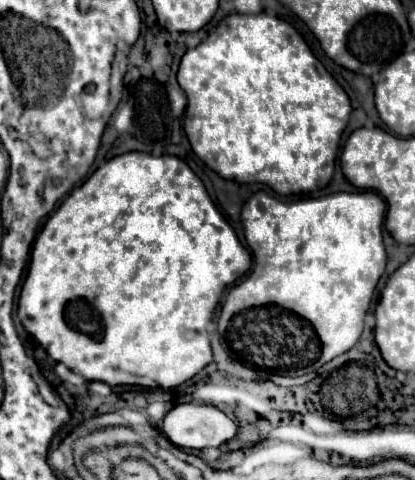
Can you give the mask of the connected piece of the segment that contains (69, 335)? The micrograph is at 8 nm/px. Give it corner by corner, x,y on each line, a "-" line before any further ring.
127,152
111,158
107,164
97,168
79,188
75,188
61,206
49,216
41,234
37,236
31,252
31,264
27,278
21,286
17,316
23,328
45,348
45,352
55,360
63,362
69,370
81,374
85,380
101,380
109,386
119,384
135,384
147,388
173,388
189,378
193,378
199,370
203,370
211,362
211,346
207,338
205,326
209,324
215,306
223,289
233,285
251,269
252,255
241,246
233,228
219,214
215,204
211,202
203,182
193,174
193,170
177,156
163,155
159,158
145,152

